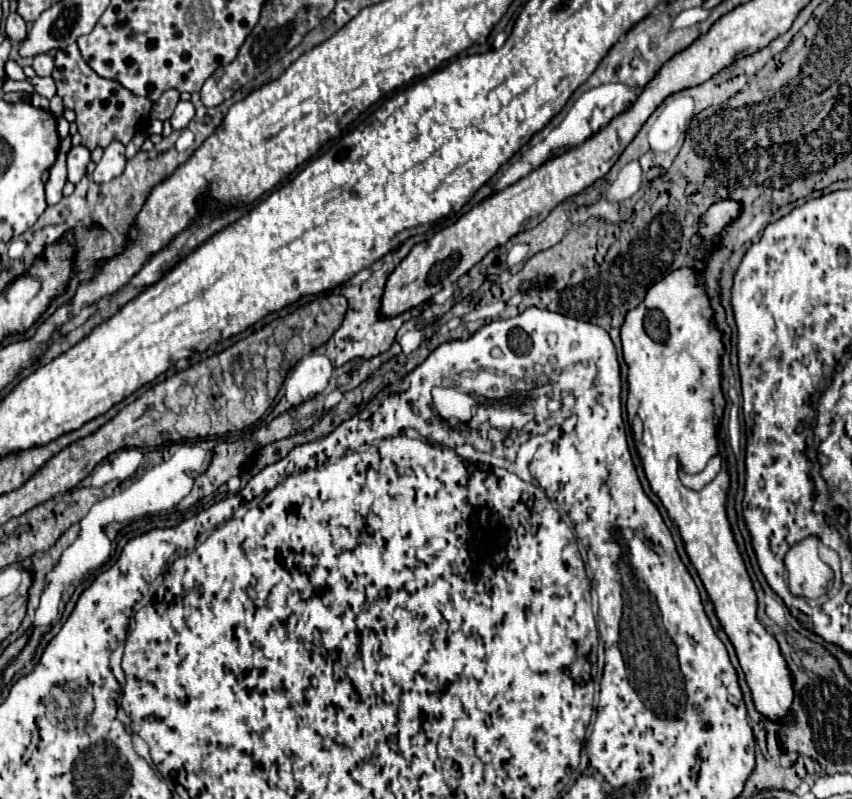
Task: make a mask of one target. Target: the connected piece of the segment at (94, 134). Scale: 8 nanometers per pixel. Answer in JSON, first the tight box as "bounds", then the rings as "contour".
{"bounds":[53,43,153,151],"contour":[[[75,43],[57,51],[53,81],[57,85],[57,95],[63,99],[63,105],[77,113],[75,123],[81,135],[81,145],[85,145],[89,151],[93,151],[95,147],[105,149],[111,141],[121,141],[123,145],[127,145],[137,131],[143,131],[149,125],[153,103],[145,97],[133,95],[129,89],[121,87],[121,83],[113,79],[99,77],[85,63]]]}

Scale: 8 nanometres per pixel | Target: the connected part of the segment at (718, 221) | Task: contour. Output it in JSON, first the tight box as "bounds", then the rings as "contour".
{"bounds":[697,199,743,255],"contour":[[[723,199],[723,201],[715,201],[705,211],[705,215],[701,215],[701,219],[699,219],[701,225],[697,227],[697,235],[709,247],[707,249],[707,255],[719,251],[725,227],[729,223],[733,223],[741,215],[741,209],[743,209],[741,203],[737,203],[733,199]]]}

